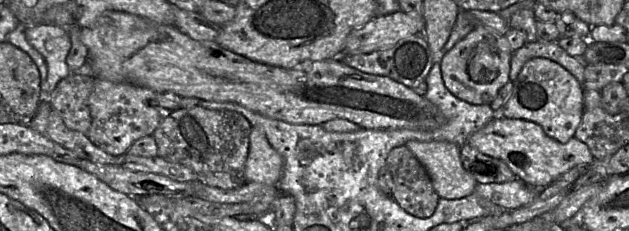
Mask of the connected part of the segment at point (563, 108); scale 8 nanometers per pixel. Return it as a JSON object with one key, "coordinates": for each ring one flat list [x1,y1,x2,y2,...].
{"coordinates":[[545,58,528,60,513,82,512,94,498,116,534,122,559,143,575,136,584,112,583,86,564,67]]}

